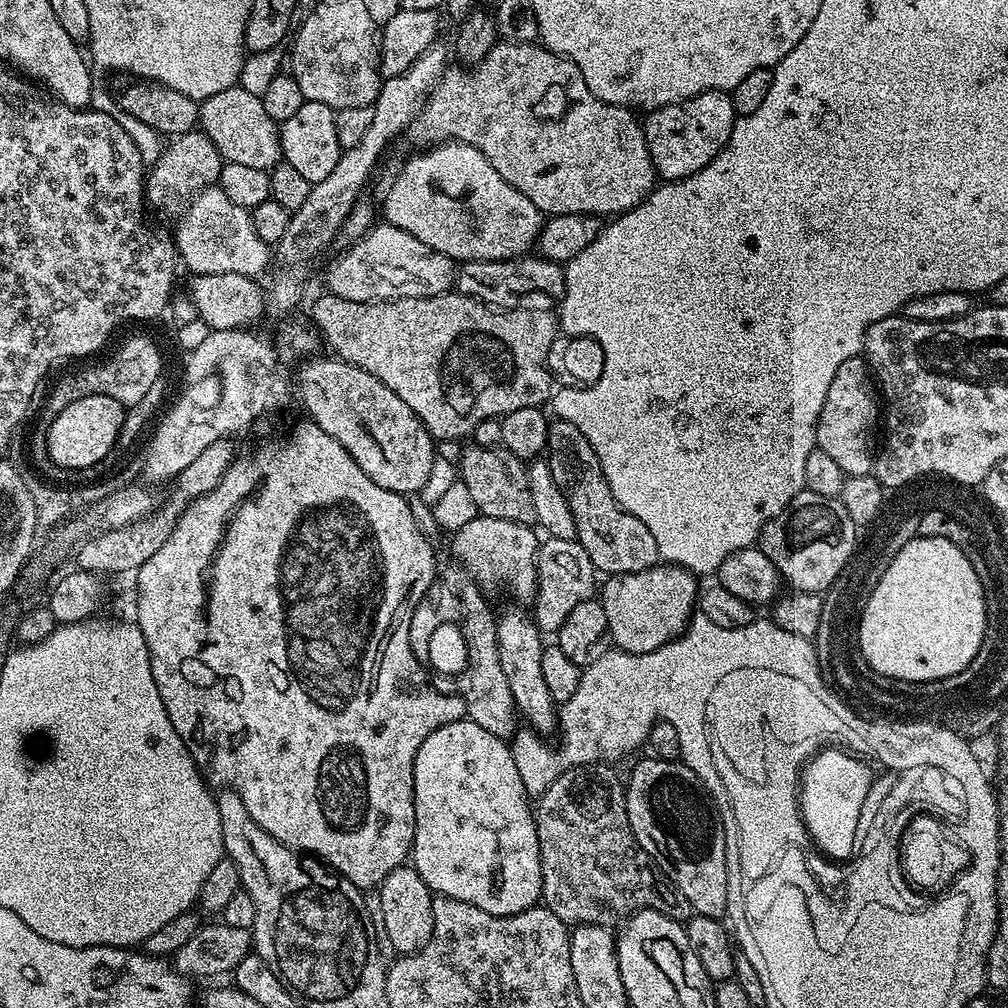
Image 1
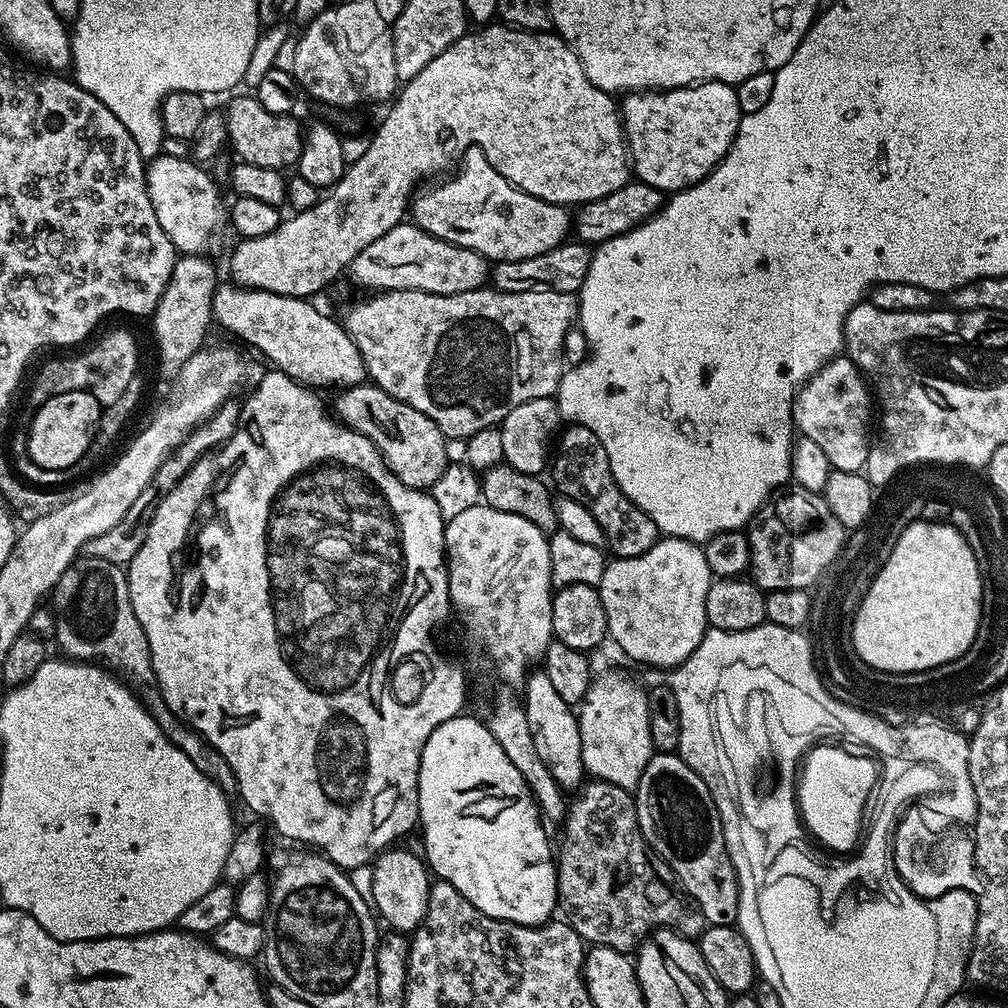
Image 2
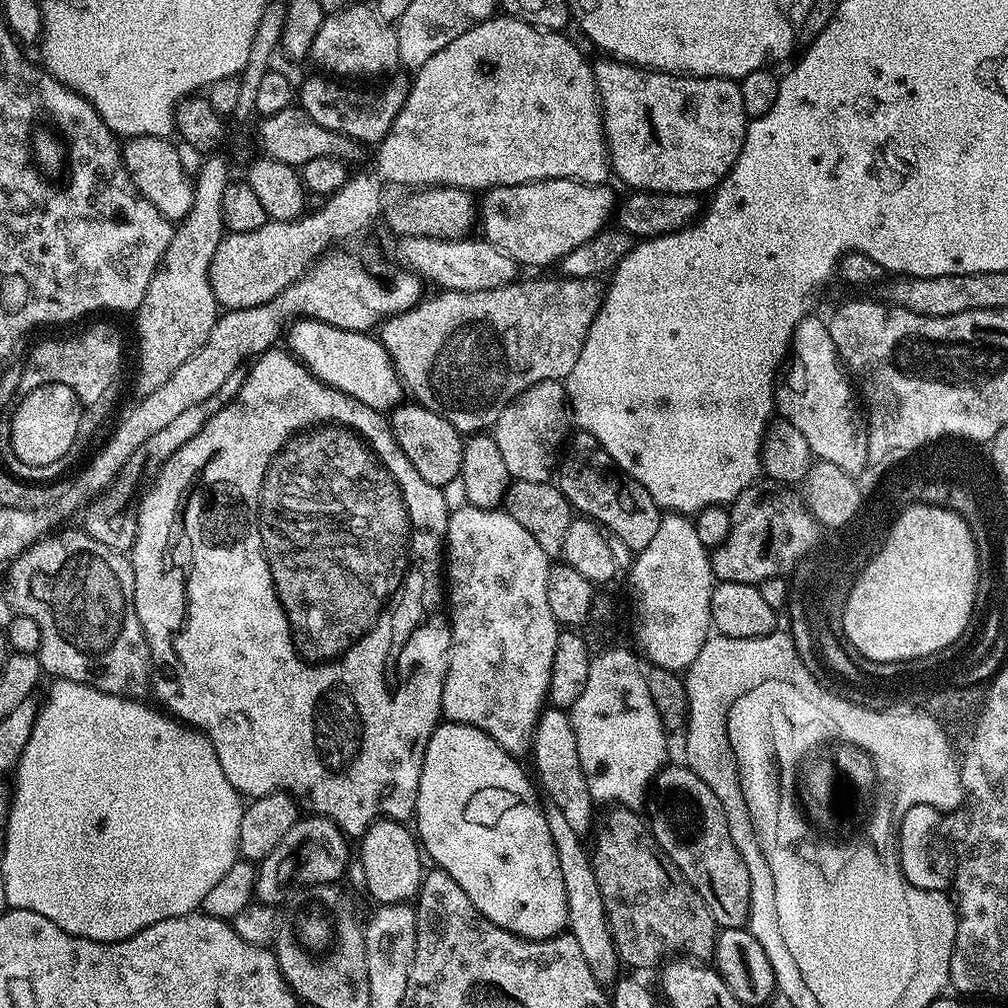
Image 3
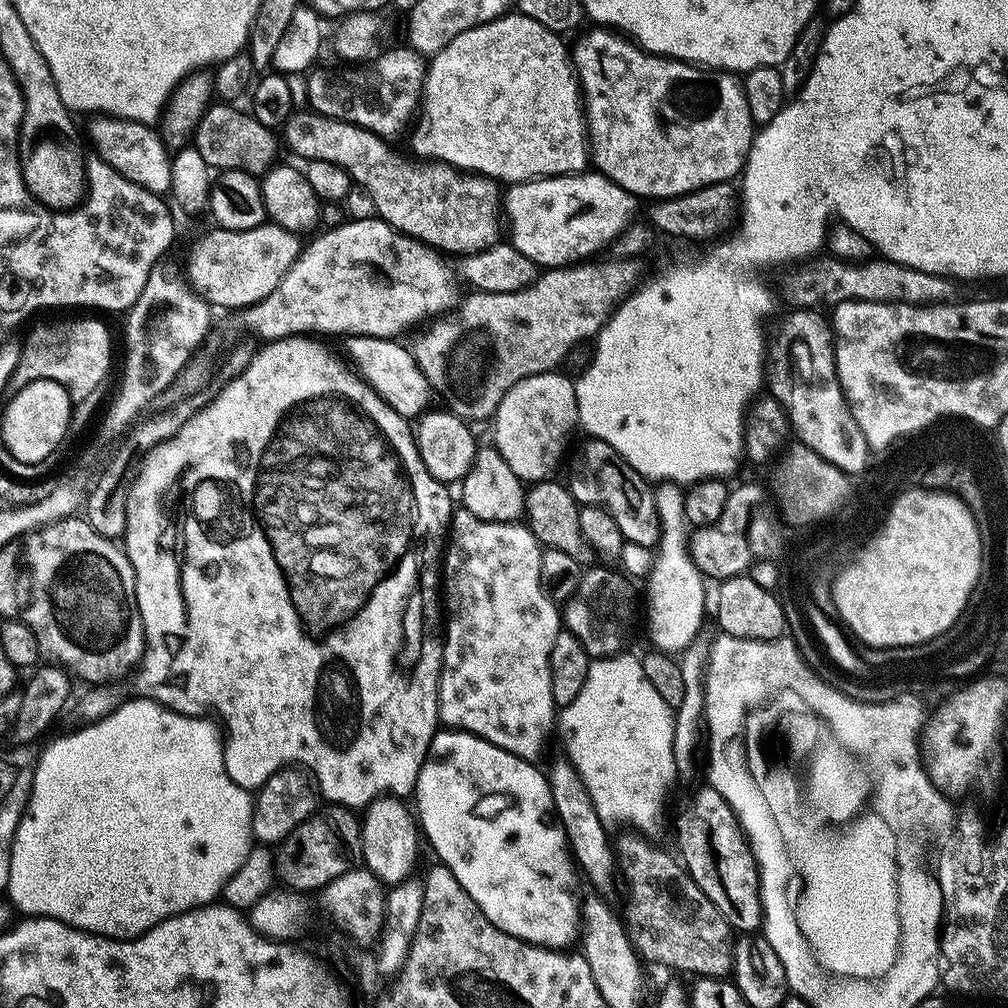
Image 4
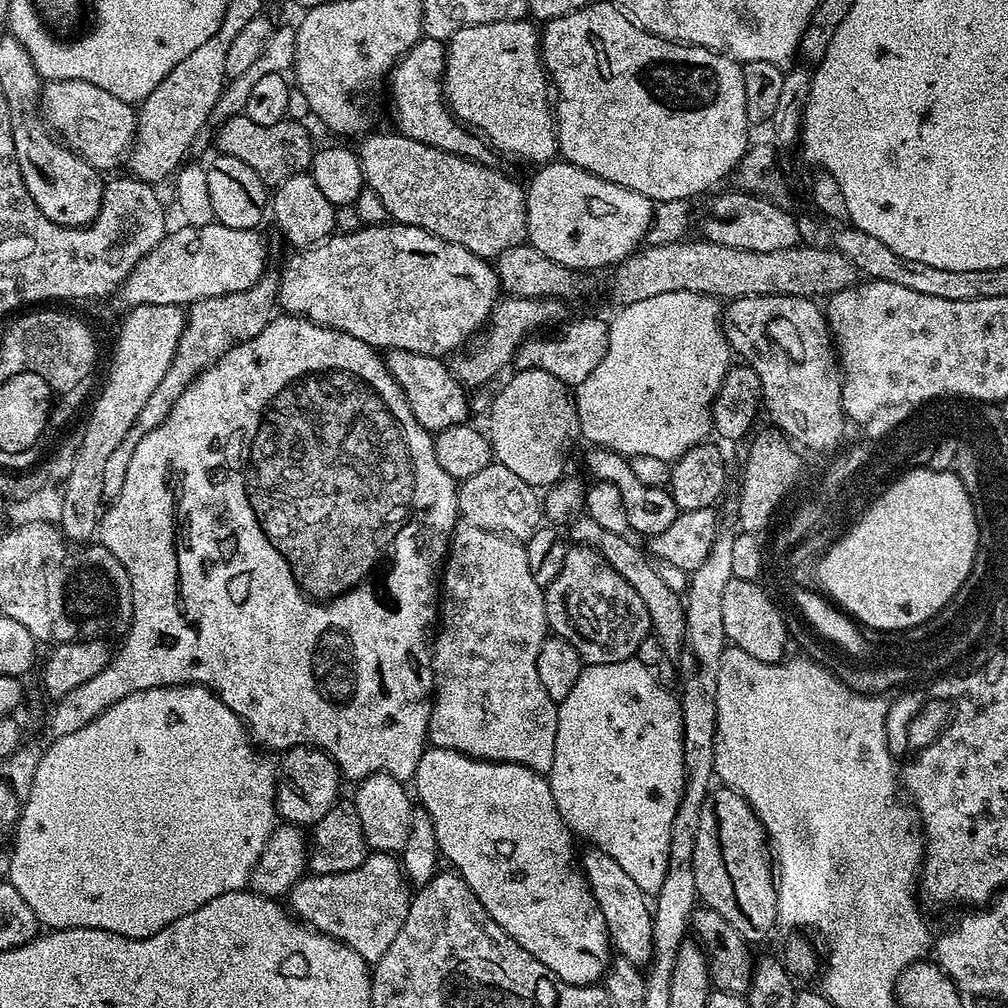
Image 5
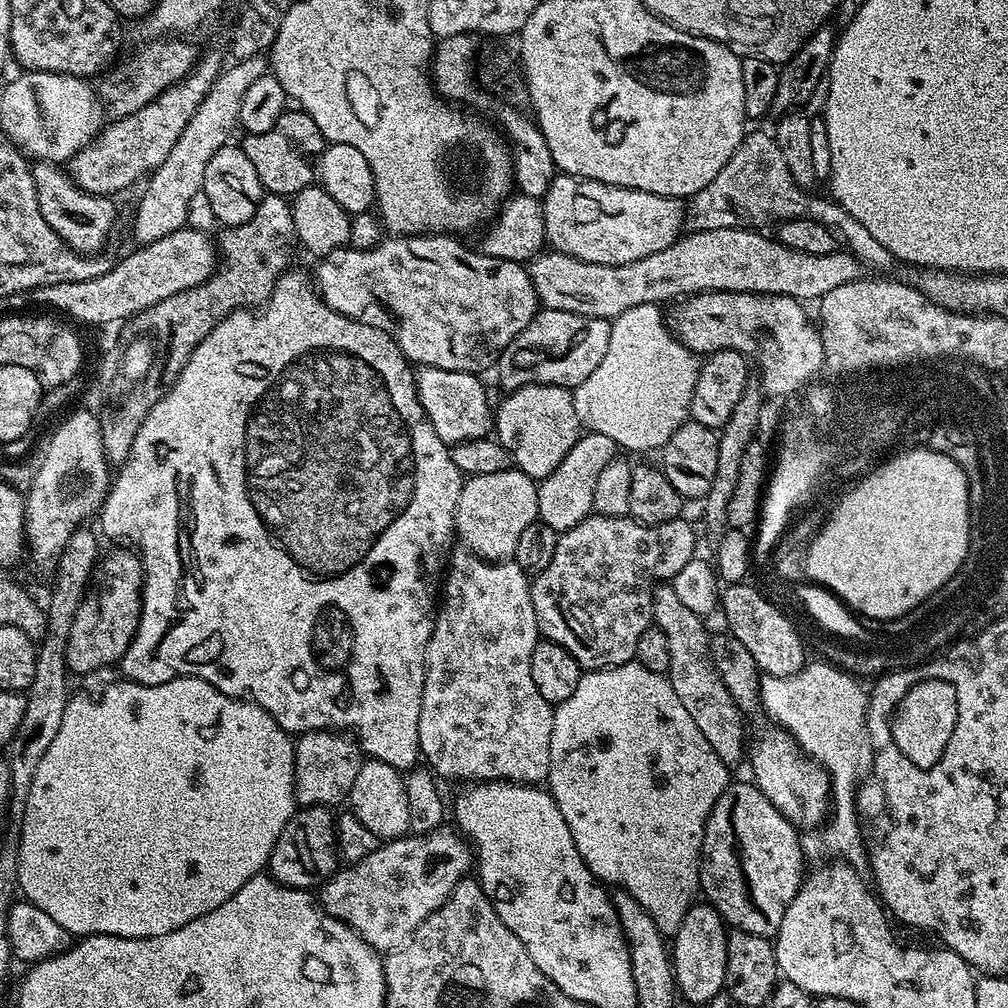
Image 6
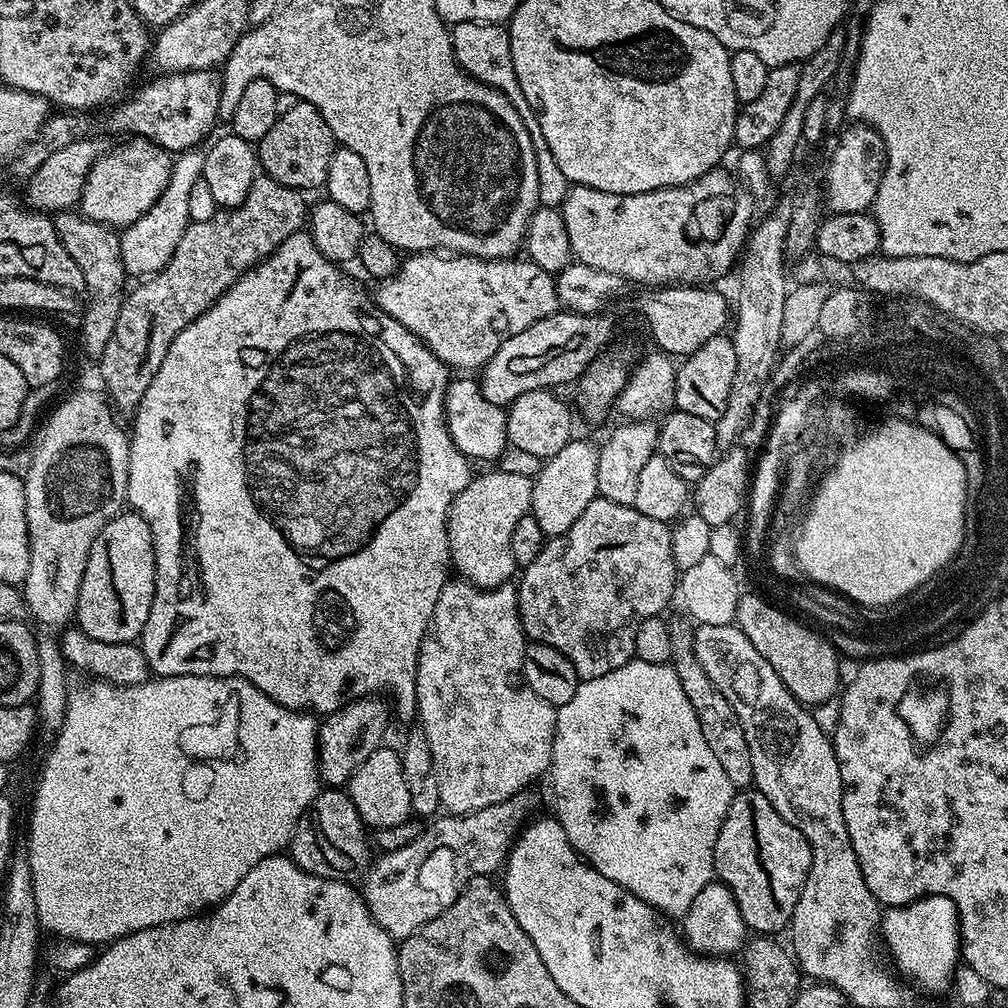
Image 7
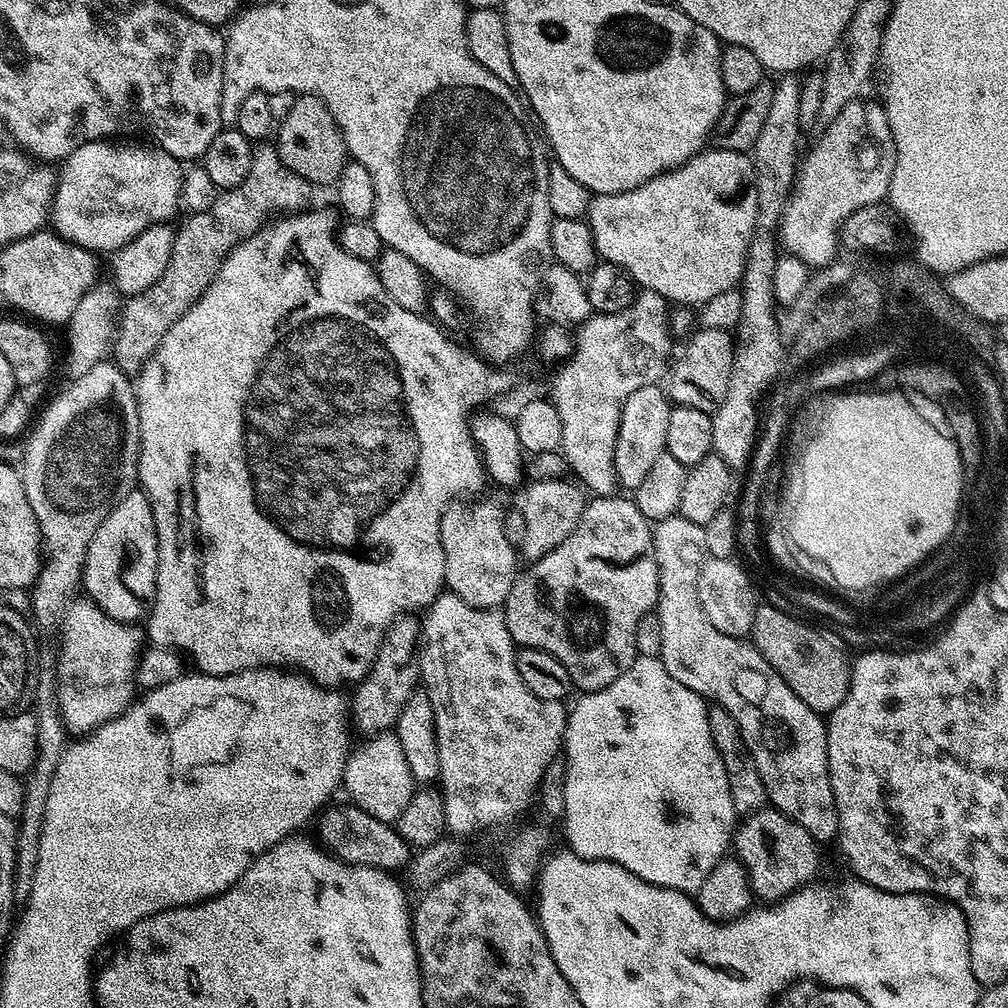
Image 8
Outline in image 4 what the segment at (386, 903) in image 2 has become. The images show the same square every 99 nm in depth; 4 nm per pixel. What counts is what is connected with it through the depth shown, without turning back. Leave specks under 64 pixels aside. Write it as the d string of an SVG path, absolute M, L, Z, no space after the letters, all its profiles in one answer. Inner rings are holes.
M382 795L377 800L371 800L362 812L362 823L360 833L362 834L362 854L364 855L362 864L368 871L375 874L380 879L380 883L385 886L391 886L409 879L413 875L412 867L416 864L416 855L422 848L422 836L418 831L418 820L414 815L413 809L408 808L403 799Z

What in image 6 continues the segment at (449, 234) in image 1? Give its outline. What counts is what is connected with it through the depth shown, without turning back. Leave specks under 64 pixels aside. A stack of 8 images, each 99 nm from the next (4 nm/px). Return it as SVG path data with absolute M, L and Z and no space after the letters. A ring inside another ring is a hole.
M563 174L552 179L550 190L542 198L542 203L547 243L557 252L565 252L582 262L599 264L638 262L638 258L646 258L650 254L658 254L658 250L666 250L666 246L670 246L681 235L686 211L685 205L674 196L659 196Z

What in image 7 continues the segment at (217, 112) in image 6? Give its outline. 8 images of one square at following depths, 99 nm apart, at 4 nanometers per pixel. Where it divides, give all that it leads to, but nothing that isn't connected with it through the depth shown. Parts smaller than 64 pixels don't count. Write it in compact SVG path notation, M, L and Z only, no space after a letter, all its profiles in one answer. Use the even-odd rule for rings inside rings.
M193 150L191 152L179 153L172 161L170 170L170 182L166 182L166 190L134 222L130 227L120 232L120 245L122 246L122 262L125 273L129 277L147 278L156 272L161 272L166 266L166 262L172 260L174 250L178 250L178 241L182 239L182 234L186 234L189 224L192 223L190 216L190 192L194 184L203 177L204 174L204 152Z

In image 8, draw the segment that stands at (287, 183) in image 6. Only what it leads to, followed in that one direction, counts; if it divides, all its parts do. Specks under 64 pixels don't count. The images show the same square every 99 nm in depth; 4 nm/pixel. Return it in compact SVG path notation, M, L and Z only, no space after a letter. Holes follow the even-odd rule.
M300 94L284 112L284 117L279 117L278 127L274 132L274 143L278 150L278 158L294 174L306 178L314 186L320 184L335 185L342 170L350 162L348 147L340 133L340 127L334 122L334 114L322 102L320 96Z

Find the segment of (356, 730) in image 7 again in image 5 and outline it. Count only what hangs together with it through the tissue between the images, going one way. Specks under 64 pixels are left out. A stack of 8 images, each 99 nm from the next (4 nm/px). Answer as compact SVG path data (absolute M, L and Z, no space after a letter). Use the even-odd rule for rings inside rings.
M301 746L290 748L278 760L279 784L276 789L276 810L281 821L297 826L315 826L341 799L340 784L342 777L340 768L321 748Z

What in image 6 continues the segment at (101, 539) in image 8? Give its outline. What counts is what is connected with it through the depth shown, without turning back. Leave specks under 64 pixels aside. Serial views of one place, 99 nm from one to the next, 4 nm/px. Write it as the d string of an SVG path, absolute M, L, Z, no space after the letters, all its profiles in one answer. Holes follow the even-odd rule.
M124 546L113 548L116 548L113 552L103 553L98 564L96 589L94 584L74 616L65 650L69 673L77 672L80 676L88 676L99 668L108 668L111 664L112 667L119 665L138 630L140 598L144 594L144 567L140 565L139 555L135 551Z

